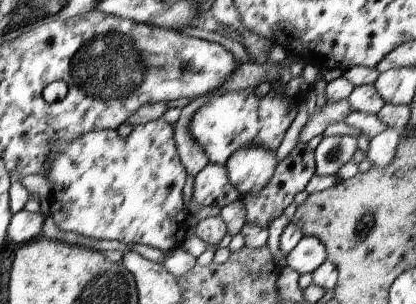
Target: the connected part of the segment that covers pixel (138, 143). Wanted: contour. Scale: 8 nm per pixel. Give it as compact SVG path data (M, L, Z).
M158 118L145 124L135 125L126 137L118 134L118 129L111 130L98 130L91 131L88 134L82 134L76 141L65 142L64 140L58 141L58 143L52 143L50 145L56 145L56 150L53 154L49 155L49 170L45 173L45 177L50 184L49 194L49 215L54 219L54 223L58 225L62 231L72 231L79 233L84 237L91 237L92 239L114 239L114 241L122 241L122 243L128 245L134 245L134 243L143 243L150 247L157 247L162 251L169 251L178 248L178 245L183 245L184 237L186 235L180 235L184 233L186 229L186 211L184 211L184 199L182 199L182 189L184 189L184 181L186 181L186 168L182 165L177 145L175 144L175 133L173 124L166 122L162 118Z

